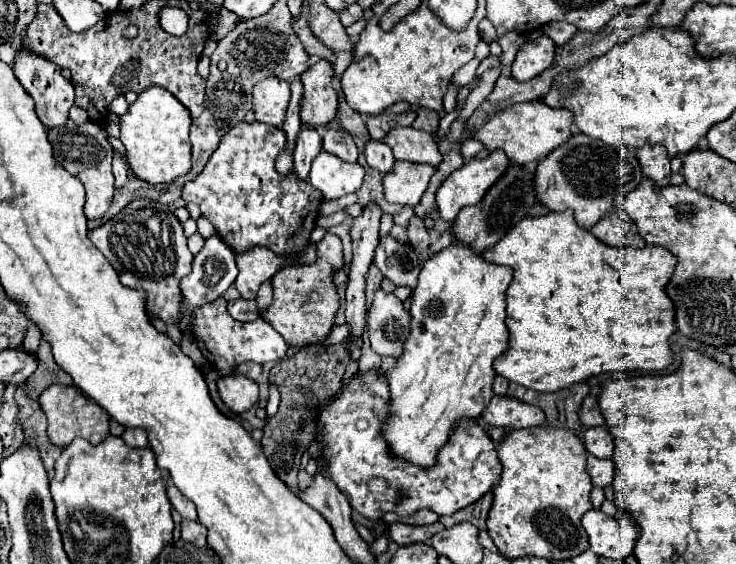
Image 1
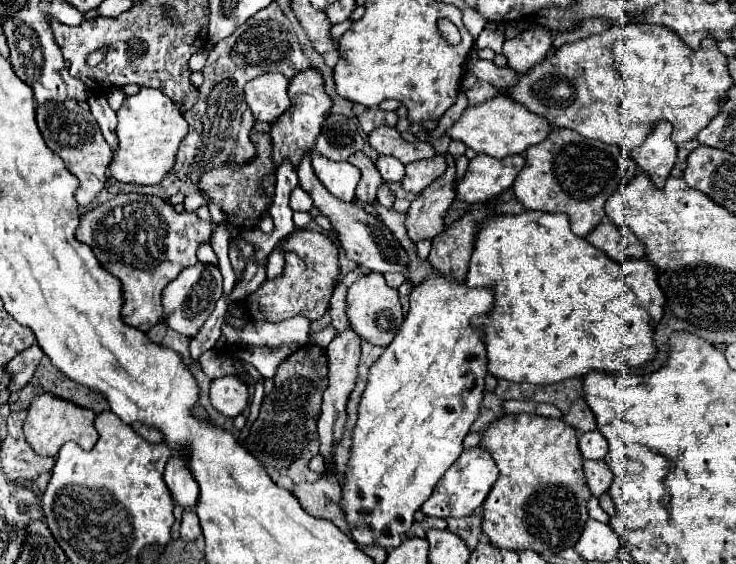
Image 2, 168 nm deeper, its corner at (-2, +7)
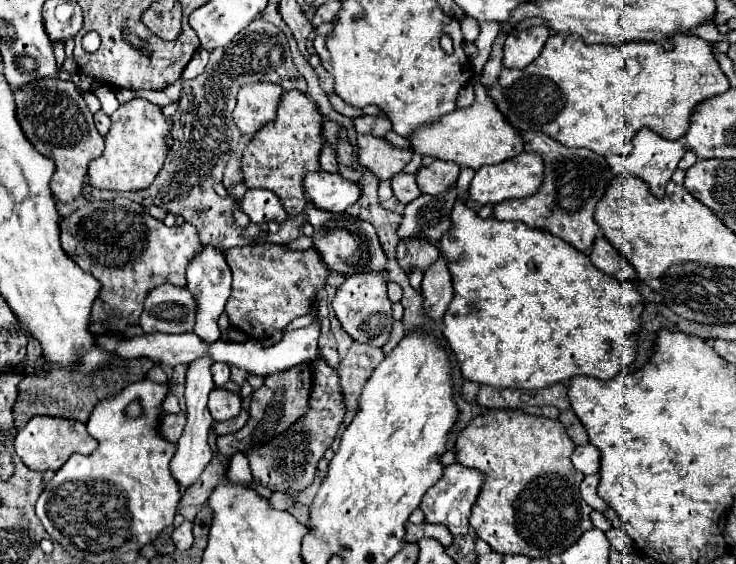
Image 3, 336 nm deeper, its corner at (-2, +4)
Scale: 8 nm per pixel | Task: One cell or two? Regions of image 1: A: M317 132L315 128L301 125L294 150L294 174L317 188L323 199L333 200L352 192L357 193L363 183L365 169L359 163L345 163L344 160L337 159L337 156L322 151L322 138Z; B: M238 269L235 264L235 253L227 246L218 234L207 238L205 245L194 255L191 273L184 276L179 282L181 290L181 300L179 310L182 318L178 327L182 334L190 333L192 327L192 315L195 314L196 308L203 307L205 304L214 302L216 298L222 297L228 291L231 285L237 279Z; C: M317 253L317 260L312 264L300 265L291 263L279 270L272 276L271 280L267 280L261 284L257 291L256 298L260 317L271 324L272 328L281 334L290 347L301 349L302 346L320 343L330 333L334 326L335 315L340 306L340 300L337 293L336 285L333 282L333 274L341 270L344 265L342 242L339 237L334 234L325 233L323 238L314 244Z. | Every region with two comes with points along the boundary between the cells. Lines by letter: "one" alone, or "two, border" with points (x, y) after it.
A: two, border (321, 150), (311, 162), (308, 181)
B: one
C: two, border (271, 280), (272, 299), (260, 312)

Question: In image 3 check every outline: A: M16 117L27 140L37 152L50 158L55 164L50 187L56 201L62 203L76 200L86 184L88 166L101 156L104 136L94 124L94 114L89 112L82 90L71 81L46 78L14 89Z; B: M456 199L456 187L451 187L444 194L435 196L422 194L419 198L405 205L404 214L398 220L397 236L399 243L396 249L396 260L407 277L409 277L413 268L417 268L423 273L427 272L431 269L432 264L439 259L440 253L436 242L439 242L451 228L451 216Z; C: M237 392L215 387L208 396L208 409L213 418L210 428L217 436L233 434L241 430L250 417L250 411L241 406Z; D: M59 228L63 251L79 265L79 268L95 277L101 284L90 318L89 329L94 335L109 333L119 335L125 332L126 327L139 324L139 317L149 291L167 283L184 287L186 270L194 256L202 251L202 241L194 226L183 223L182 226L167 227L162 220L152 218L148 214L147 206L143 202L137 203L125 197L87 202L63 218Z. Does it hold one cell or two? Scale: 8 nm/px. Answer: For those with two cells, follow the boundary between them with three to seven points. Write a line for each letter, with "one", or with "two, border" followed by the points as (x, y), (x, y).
A: one
B: two, border (399, 242), (403, 239), (414, 237), (435, 243)
C: two, border (241, 407), (233, 417), (214, 421)
D: one

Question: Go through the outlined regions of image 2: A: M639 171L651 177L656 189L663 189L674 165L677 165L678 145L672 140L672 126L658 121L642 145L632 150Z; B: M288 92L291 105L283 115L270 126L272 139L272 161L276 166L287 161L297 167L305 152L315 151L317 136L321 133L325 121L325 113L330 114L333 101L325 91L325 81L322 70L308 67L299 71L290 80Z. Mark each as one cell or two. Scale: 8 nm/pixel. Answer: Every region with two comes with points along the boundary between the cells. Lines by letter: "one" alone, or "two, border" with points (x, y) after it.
A: one
B: one

